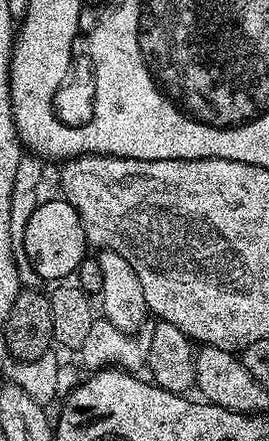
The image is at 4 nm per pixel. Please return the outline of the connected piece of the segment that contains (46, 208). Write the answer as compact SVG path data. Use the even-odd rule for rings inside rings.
M55 197L52 201L39 202L37 209L28 220L24 235L25 255L30 269L42 279L56 283L73 276L78 265L87 258L88 242L81 218L72 205L63 198Z

